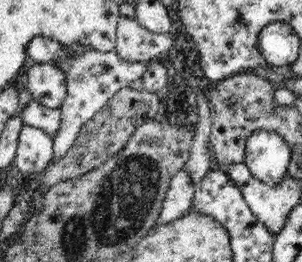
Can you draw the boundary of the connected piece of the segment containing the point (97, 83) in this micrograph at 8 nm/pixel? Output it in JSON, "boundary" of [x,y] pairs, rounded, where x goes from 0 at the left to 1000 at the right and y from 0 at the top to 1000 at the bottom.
{"boundary":[[[123,137],[103,149],[86,187],[86,210],[103,218],[116,244],[189,244],[189,256],[215,279],[219,374],[199,408],[205,458],[192,504],[179,515],[172,615],[202,607],[228,576],[248,550],[265,485],[288,469],[387,347],[421,332],[434,309],[470,298],[493,244],[513,237],[540,244],[543,233],[556,233],[526,214],[487,237],[421,237],[401,229],[381,195],[348,202],[288,187],[275,202],[252,202],[225,179],[228,172],[209,172],[182,149]]]}

